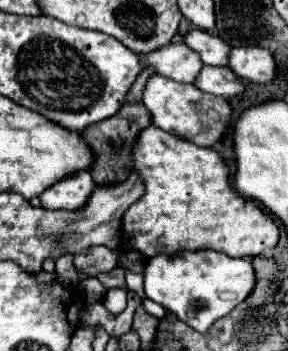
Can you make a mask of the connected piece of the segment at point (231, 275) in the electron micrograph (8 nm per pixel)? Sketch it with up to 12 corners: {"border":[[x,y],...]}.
{"border":[[156,255],[146,297],[206,333],[252,293],[248,259]]}

